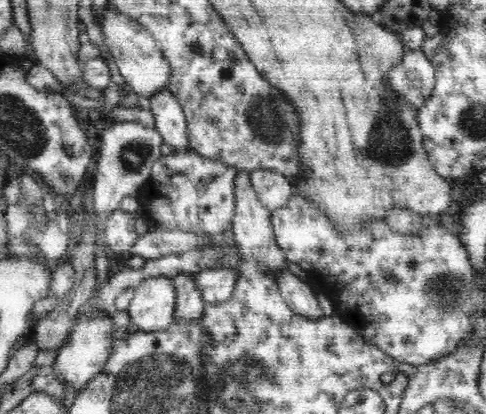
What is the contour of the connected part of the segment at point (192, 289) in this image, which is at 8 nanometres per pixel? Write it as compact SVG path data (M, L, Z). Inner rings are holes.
M179 272L174 278L176 287L176 306L174 310L174 323L186 321L191 323L202 319L205 304L200 289L196 285L195 276Z

